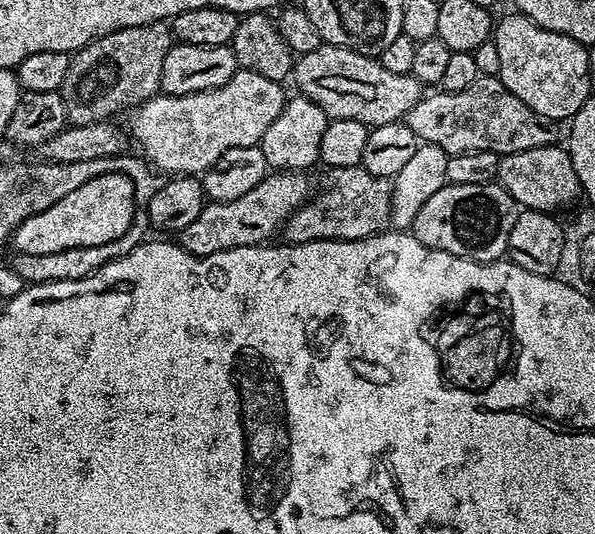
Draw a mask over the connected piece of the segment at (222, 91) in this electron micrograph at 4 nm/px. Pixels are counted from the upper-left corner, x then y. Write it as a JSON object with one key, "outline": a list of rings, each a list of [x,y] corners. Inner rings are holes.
{"outline":[[[239,70],[229,82],[207,92],[188,96],[156,94],[130,113],[131,136],[157,167],[171,172],[167,174],[202,174],[225,150],[249,148],[262,141],[265,130],[279,117],[285,103],[285,95],[279,88],[282,87],[278,80]]]}

